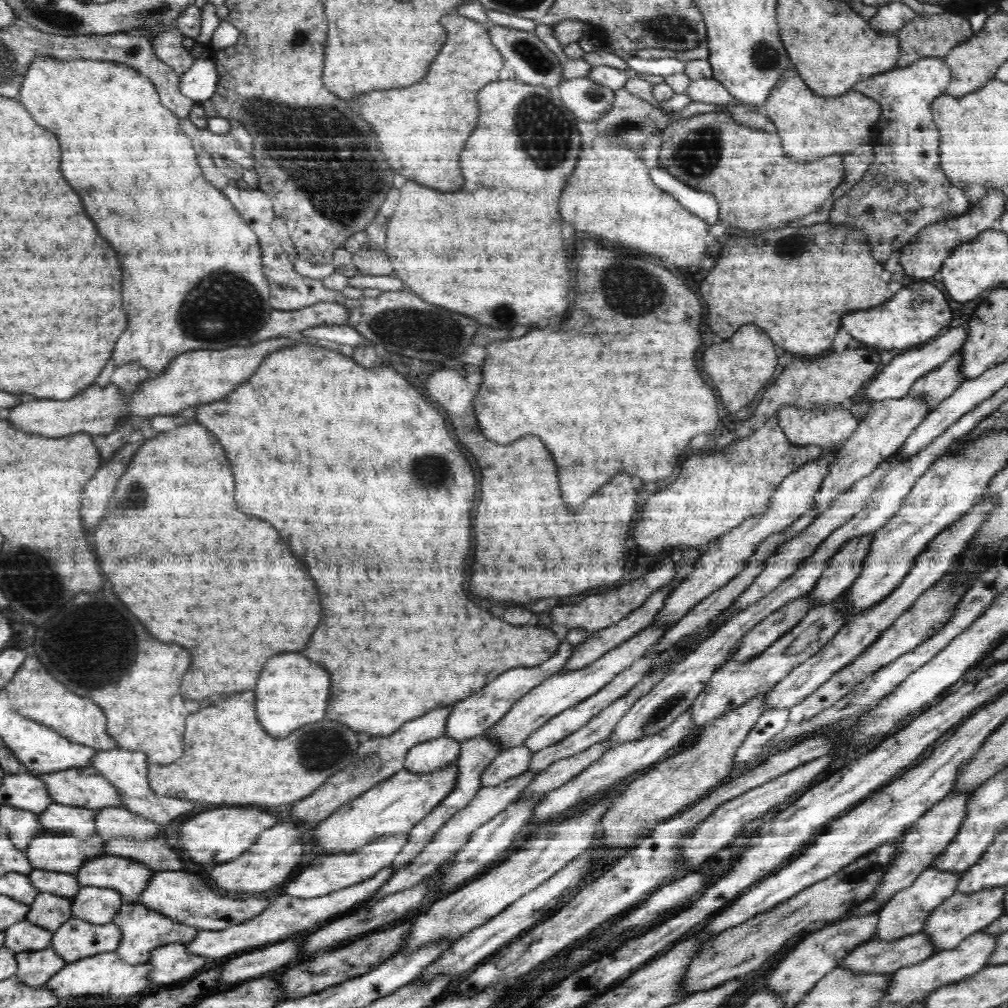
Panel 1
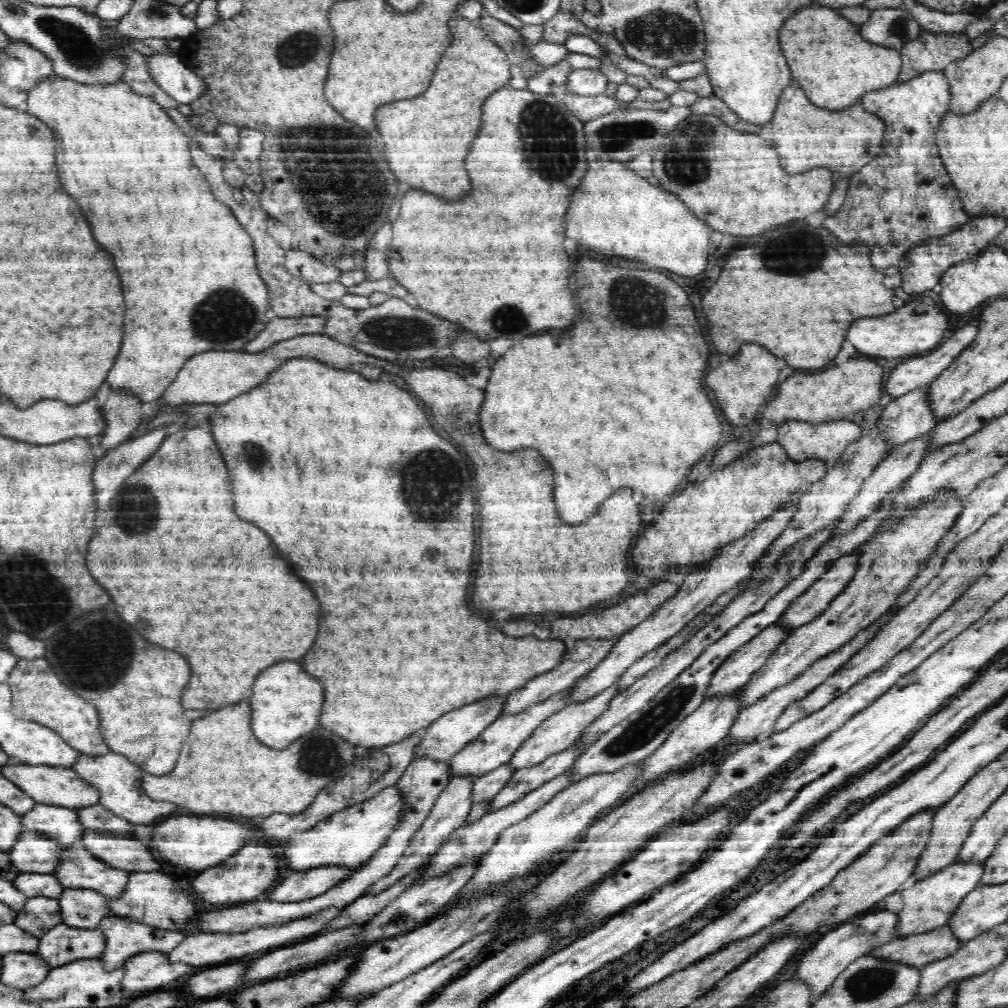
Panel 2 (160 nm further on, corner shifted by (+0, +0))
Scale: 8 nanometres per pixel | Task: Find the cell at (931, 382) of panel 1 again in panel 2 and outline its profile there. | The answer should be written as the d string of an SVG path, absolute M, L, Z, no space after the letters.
M920 386L905 396L894 399L877 420L877 428L884 432L885 443L892 451L898 444L912 438L922 438L937 425L927 388Z

